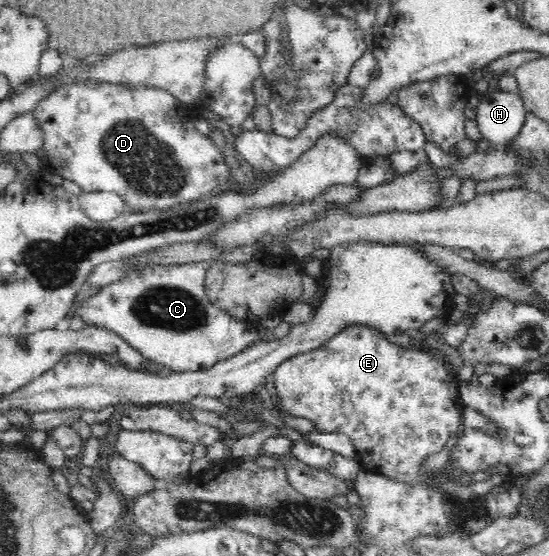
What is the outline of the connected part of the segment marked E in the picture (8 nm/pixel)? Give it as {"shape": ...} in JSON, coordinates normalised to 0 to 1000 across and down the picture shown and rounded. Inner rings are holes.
{"shape":[[[639,585],[614,597],[601,612],[594,613],[594,619],[583,622],[583,626],[543,635],[539,640],[530,640],[525,647],[514,649],[514,655],[508,655],[501,662],[497,673],[503,682],[499,683],[503,707],[508,712],[508,723],[512,723],[510,734],[503,730],[506,739],[510,743],[521,743],[521,746],[561,754],[574,763],[574,773],[579,777],[621,777],[636,784],[650,813],[648,824],[659,835],[661,842],[692,851],[699,858],[707,858],[718,865],[732,865],[732,869],[743,869],[747,872],[761,869],[761,872],[776,872],[776,876],[787,876],[787,879],[805,879],[796,871],[785,867],[787,858],[812,856],[818,863],[825,863],[831,854],[829,845],[818,836],[809,836],[792,853],[765,844],[769,827],[785,817],[794,817],[809,809],[812,799],[816,799],[816,791],[823,784],[836,782],[842,772],[842,763],[838,761],[842,741],[834,703],[838,685],[823,669],[816,669],[807,640],[801,640],[801,637],[796,640],[791,633],[785,633],[785,628],[761,626],[743,629],[743,624],[721,621],[719,617],[709,615],[701,606],[696,606],[696,597],[692,599],[689,590],[678,590],[667,585]]]}

